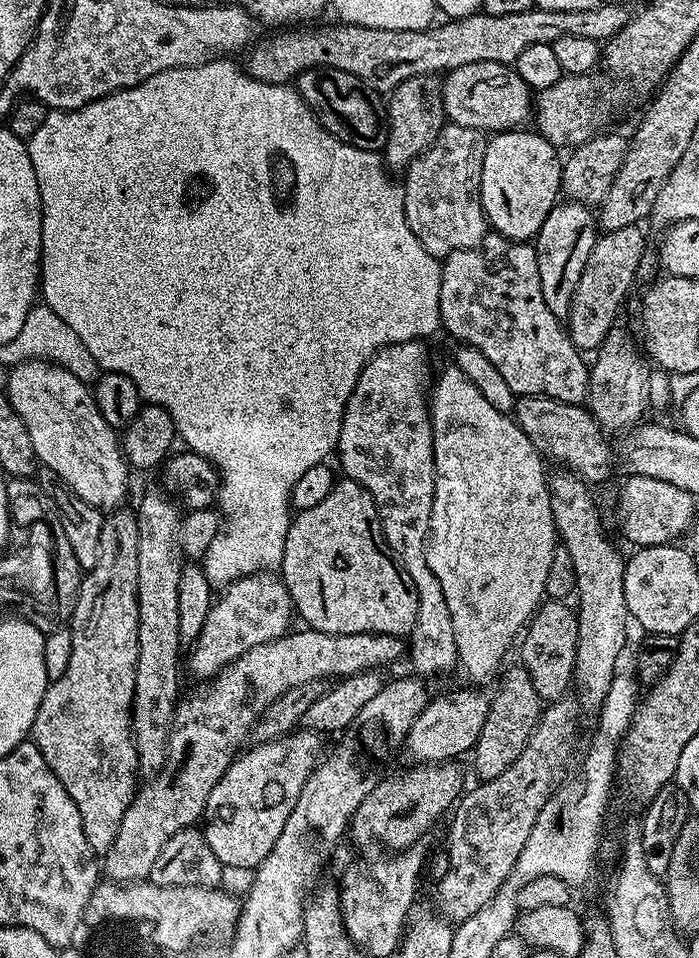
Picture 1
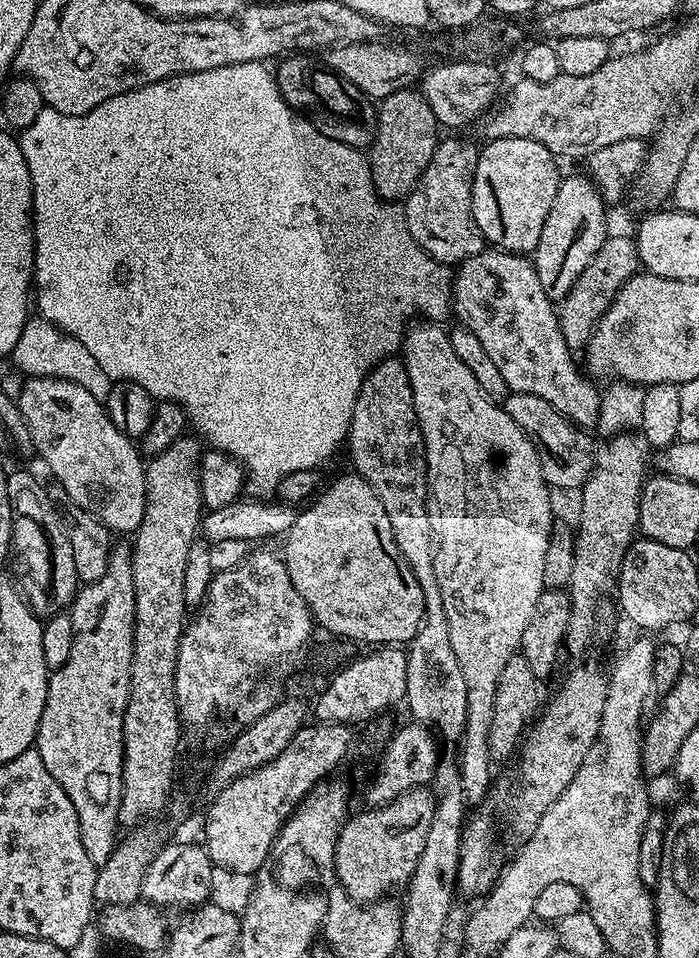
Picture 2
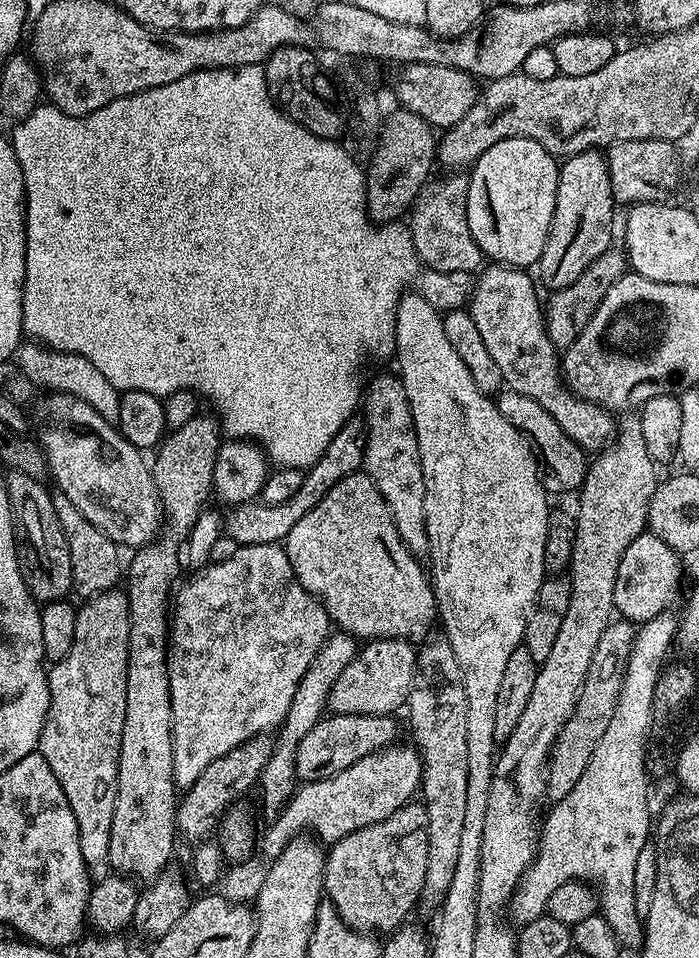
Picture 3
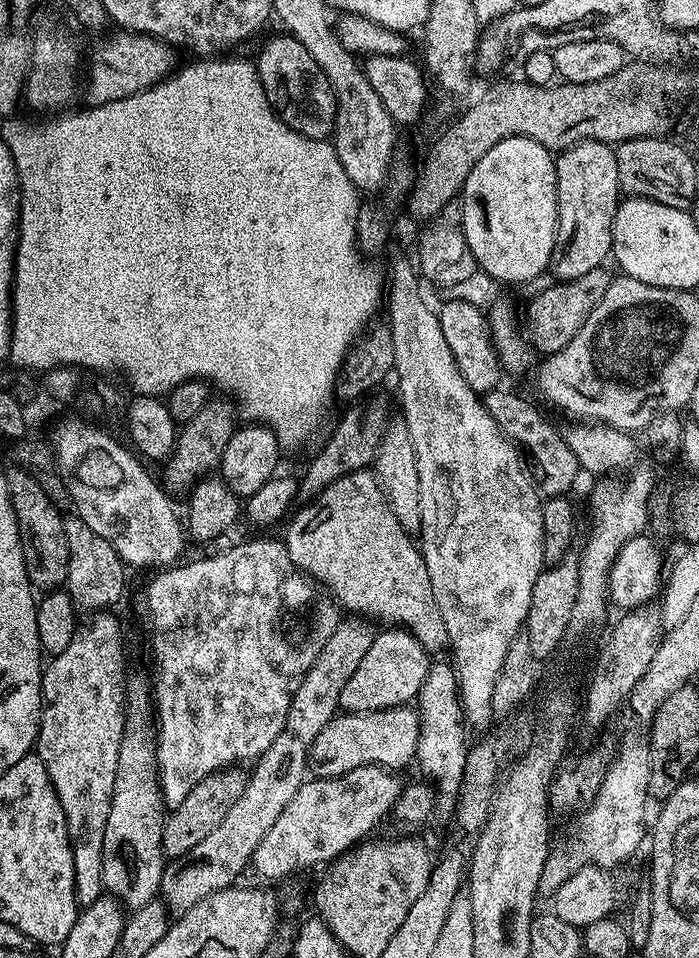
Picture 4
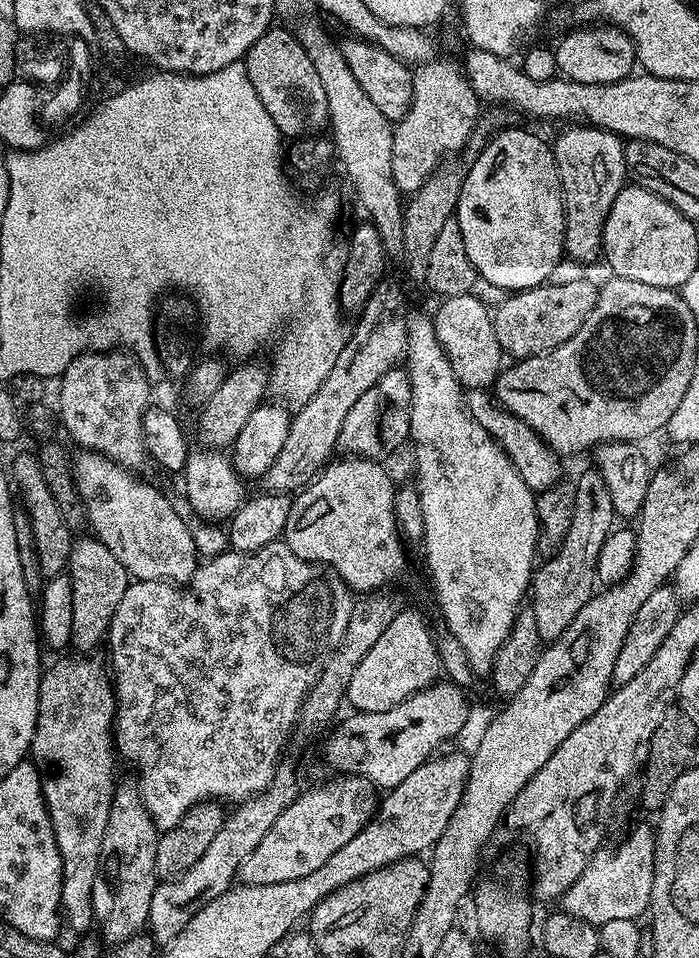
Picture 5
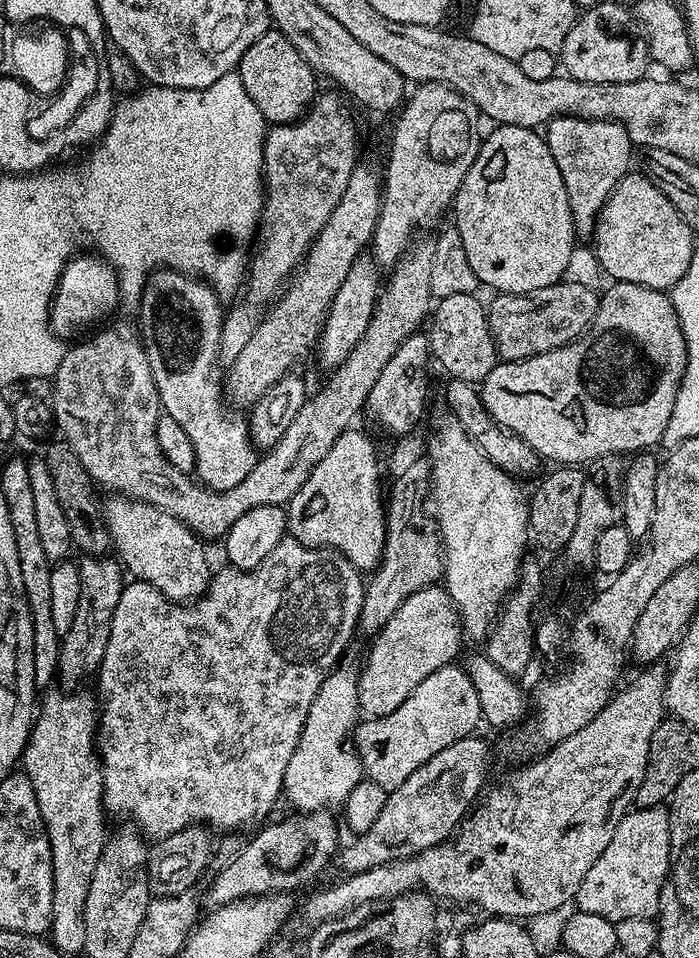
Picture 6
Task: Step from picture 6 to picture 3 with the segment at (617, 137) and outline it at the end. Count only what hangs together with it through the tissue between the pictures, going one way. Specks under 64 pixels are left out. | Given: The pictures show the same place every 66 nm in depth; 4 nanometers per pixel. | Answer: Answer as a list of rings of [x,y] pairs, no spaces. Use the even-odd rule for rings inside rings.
[[[600,150],[579,152],[567,157],[559,165],[558,190],[554,218],[542,258],[538,265],[538,280],[548,290],[570,286],[603,252],[613,247],[612,240],[612,187],[605,153]]]

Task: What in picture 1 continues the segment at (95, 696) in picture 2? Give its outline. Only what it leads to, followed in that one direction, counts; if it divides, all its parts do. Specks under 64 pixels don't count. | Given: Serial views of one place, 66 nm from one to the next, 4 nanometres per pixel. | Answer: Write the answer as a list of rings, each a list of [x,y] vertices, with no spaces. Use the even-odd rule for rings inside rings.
[[[112,510],[105,515],[102,522],[102,538],[98,538],[98,562],[94,562],[94,566],[87,569],[83,573],[80,582],[80,593],[76,599],[76,605],[70,617],[70,627],[72,630],[72,641],[74,642],[74,651],[70,654],[70,666],[66,666],[66,674],[62,674],[62,678],[51,681],[46,690],[46,694],[42,698],[42,706],[38,706],[38,718],[34,718],[34,726],[30,733],[31,743],[37,744],[42,750],[42,758],[46,758],[46,766],[50,766],[50,770],[54,770],[54,774],[62,782],[62,786],[66,790],[66,794],[70,794],[70,798],[74,798],[74,806],[78,806],[78,814],[82,814],[82,830],[86,834],[86,842],[90,842],[92,851],[97,854],[105,854],[110,850],[110,846],[114,846],[114,838],[118,838],[118,826],[122,826],[122,814],[126,814],[126,810],[132,805],[132,799],[135,798],[138,791],[138,783],[136,784],[136,776],[138,777],[138,769],[136,766],[136,743],[132,740],[132,699],[134,698],[134,670],[138,666],[138,522],[136,521],[135,511],[128,510]]]

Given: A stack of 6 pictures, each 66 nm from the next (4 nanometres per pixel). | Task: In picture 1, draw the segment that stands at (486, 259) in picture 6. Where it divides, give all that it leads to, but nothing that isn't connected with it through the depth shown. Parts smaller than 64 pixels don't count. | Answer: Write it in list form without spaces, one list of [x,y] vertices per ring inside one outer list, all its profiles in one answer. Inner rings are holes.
[[[509,130],[497,132],[488,140],[486,158],[482,162],[482,182],[480,183],[480,205],[489,222],[491,231],[508,240],[531,241],[540,232],[542,222],[550,210],[558,203],[561,195],[560,174],[562,156],[548,139],[535,130]]]

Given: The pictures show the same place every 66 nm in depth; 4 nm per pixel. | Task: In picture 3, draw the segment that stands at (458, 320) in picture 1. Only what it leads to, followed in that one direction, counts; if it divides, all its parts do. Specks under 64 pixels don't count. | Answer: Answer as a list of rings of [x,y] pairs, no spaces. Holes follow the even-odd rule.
[[[489,263],[475,277],[466,310],[474,318],[474,326],[478,326],[478,334],[482,334],[486,350],[490,350],[490,358],[494,358],[498,370],[502,370],[505,385],[526,398],[534,398],[585,453],[599,453],[613,443],[617,421],[607,408],[583,400],[564,383],[561,357],[544,325],[542,296],[540,300],[536,293],[538,284],[528,275],[523,268]]]

